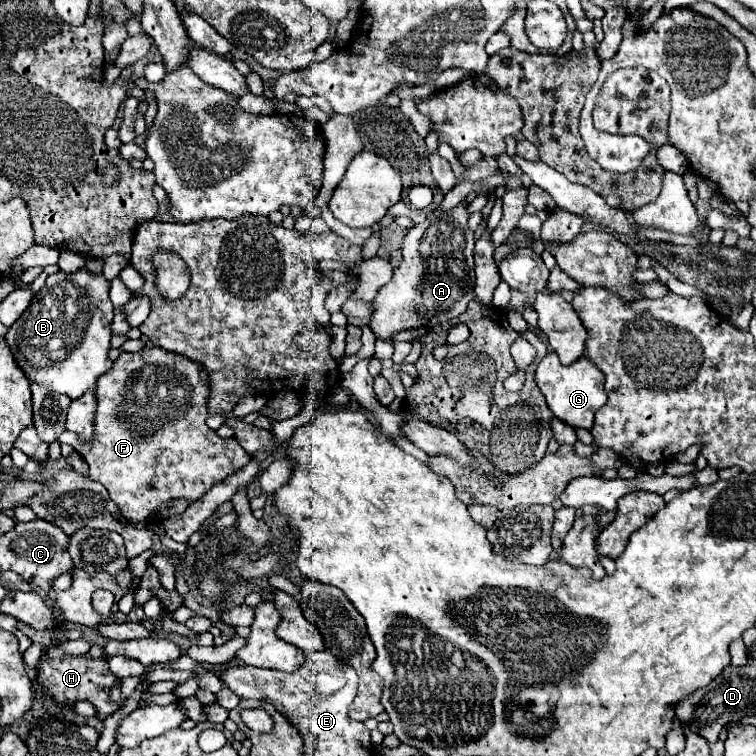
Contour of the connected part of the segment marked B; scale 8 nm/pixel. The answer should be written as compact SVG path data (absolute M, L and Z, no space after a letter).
M85 269L77 273L55 273L47 277L43 289L39 289L25 313L9 327L5 337L7 345L13 351L17 365L27 373L31 381L39 381L57 393L65 393L71 399L79 399L85 391L95 391L95 381L107 369L111 361L107 359L109 341L111 341L111 321L113 321L113 303L109 299L109 283L103 275L89 275Z

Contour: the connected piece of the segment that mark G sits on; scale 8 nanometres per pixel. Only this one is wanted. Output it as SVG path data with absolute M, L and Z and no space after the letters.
M547 353L535 371L537 385L547 399L551 413L573 429L591 429L595 413L607 403L607 393L603 389L603 373L587 359L581 357L571 365L561 365L555 353Z

